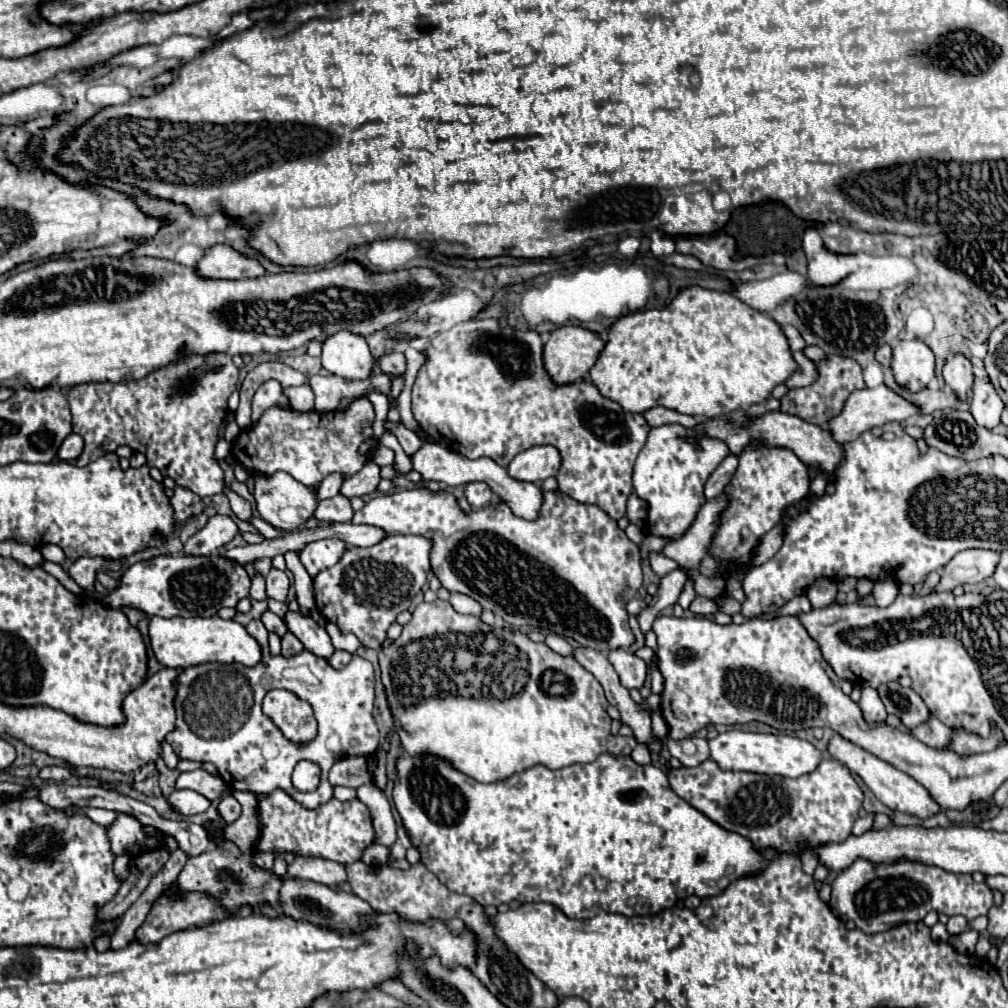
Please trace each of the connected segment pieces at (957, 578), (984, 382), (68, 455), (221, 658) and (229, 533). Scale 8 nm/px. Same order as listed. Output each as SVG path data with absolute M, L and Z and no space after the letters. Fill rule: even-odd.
M964 550L958 552L944 568L936 590L954 590L958 584L978 584L990 580L1000 554L994 550Z
M988 378L976 380L974 390L972 390L972 400L970 400L970 412L976 424L988 430L996 428L1000 424L1002 410L1004 410L1004 404L998 398L996 390L990 386Z
M70 434L70 436L62 442L62 446L60 446L60 450L58 450L58 458L64 460L64 462L72 462L72 460L76 460L76 458L82 454L82 450L84 450L84 440L82 440L82 436Z
M150 616L148 636L150 636L150 646L156 660L166 668L176 668L176 670L204 664L204 662L214 662L214 660L220 664L242 662L244 666L254 666L262 658L258 642L254 642L254 638L246 634L244 626L238 624L236 620L222 620L220 616L212 616L212 618Z
M212 516L202 530L188 538L184 552L192 556L208 556L228 544L238 534L238 526L230 516Z

